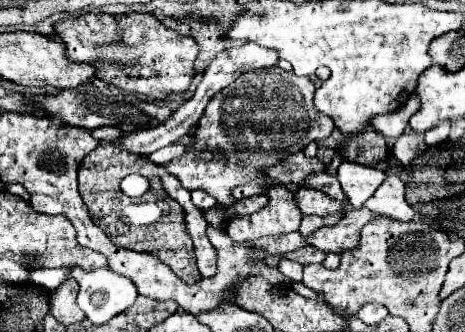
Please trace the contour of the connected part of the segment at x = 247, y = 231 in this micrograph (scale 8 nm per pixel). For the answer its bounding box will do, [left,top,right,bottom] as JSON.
[226,185,302,241]

